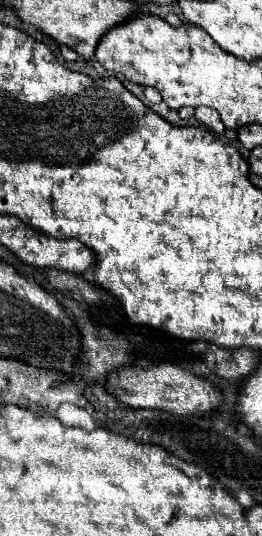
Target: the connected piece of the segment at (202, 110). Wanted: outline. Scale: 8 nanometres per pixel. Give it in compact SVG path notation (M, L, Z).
M197 106L195 118L199 120L199 124L207 126L209 130L213 130L217 134L223 134L225 132L225 126L223 126L223 122L219 118L219 112L213 110L213 108L209 108L209 106Z

